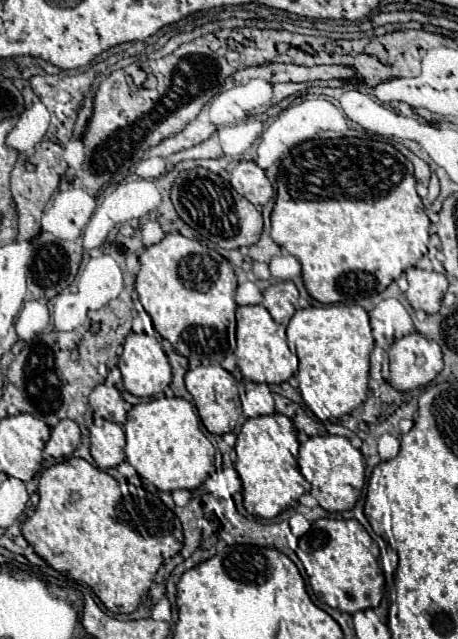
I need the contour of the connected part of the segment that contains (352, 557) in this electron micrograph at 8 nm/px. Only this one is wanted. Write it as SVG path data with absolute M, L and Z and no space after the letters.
M355 518L315 520L311 524L311 530L299 538L297 552L307 570L309 584L321 602L347 614L379 606L385 584L383 570L379 566L379 546Z

